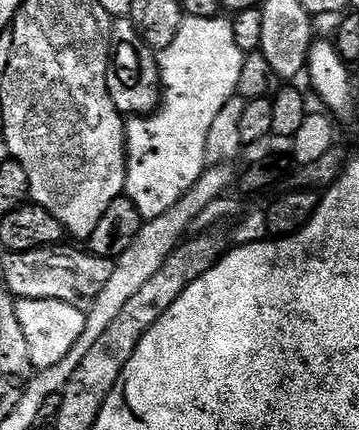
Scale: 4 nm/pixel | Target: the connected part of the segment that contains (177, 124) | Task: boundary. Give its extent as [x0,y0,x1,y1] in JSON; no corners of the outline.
[124,16,242,221]

